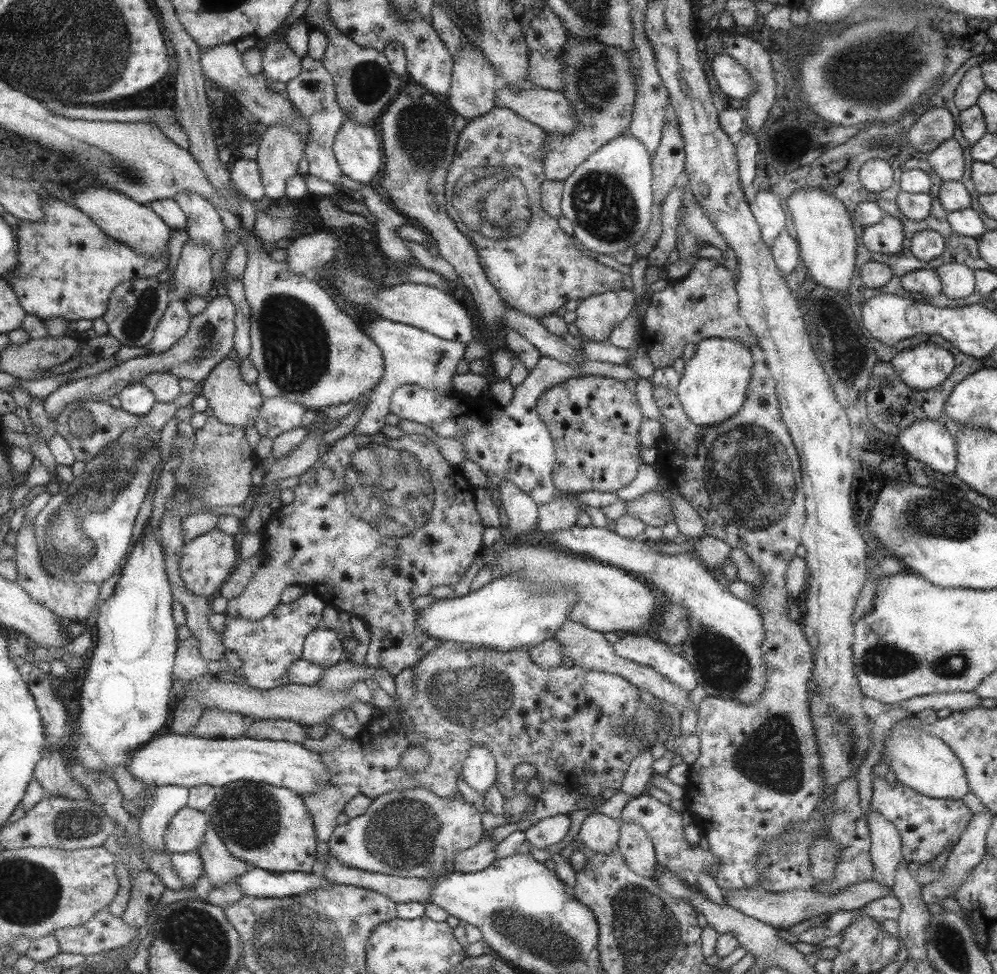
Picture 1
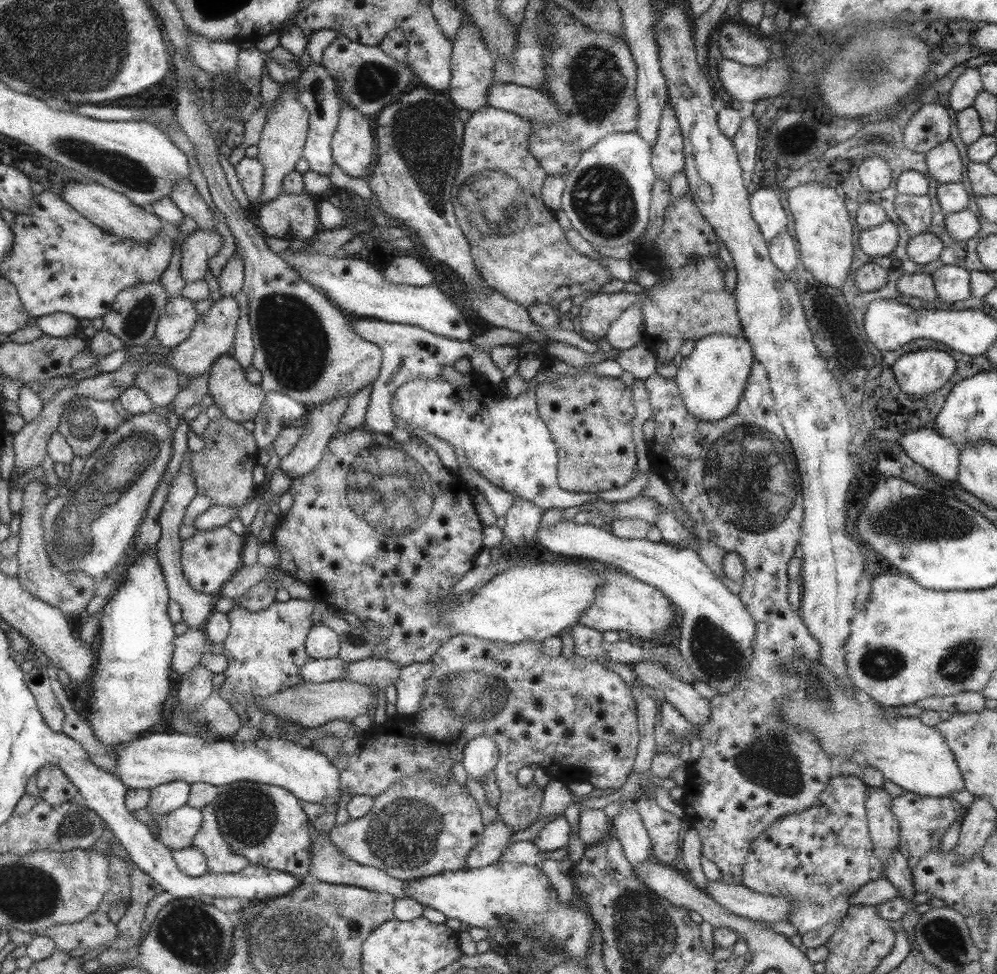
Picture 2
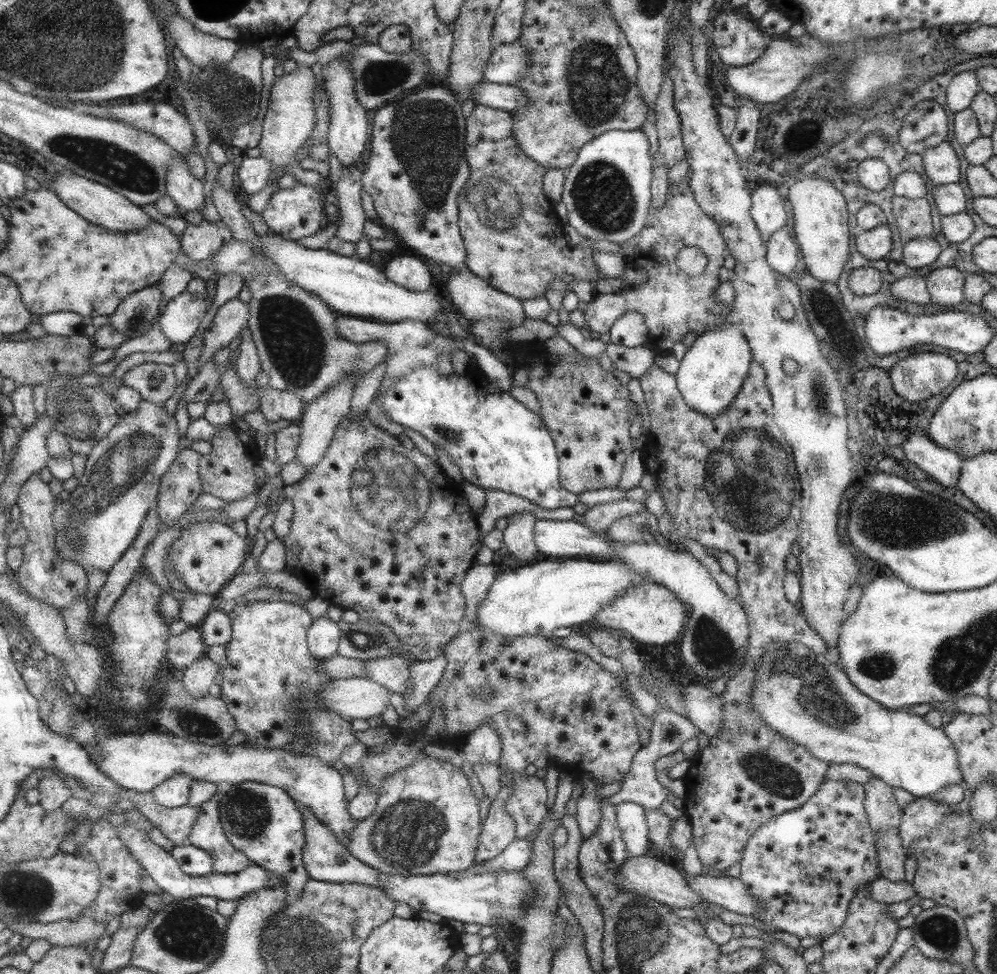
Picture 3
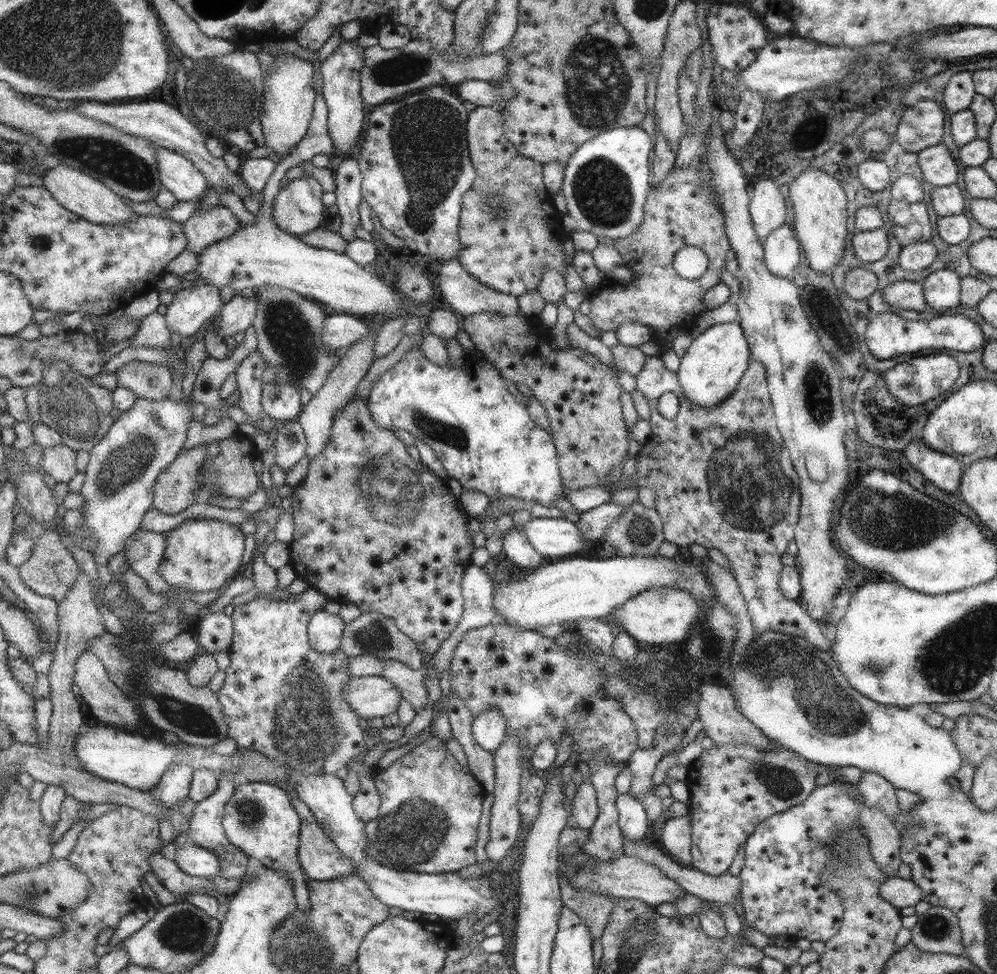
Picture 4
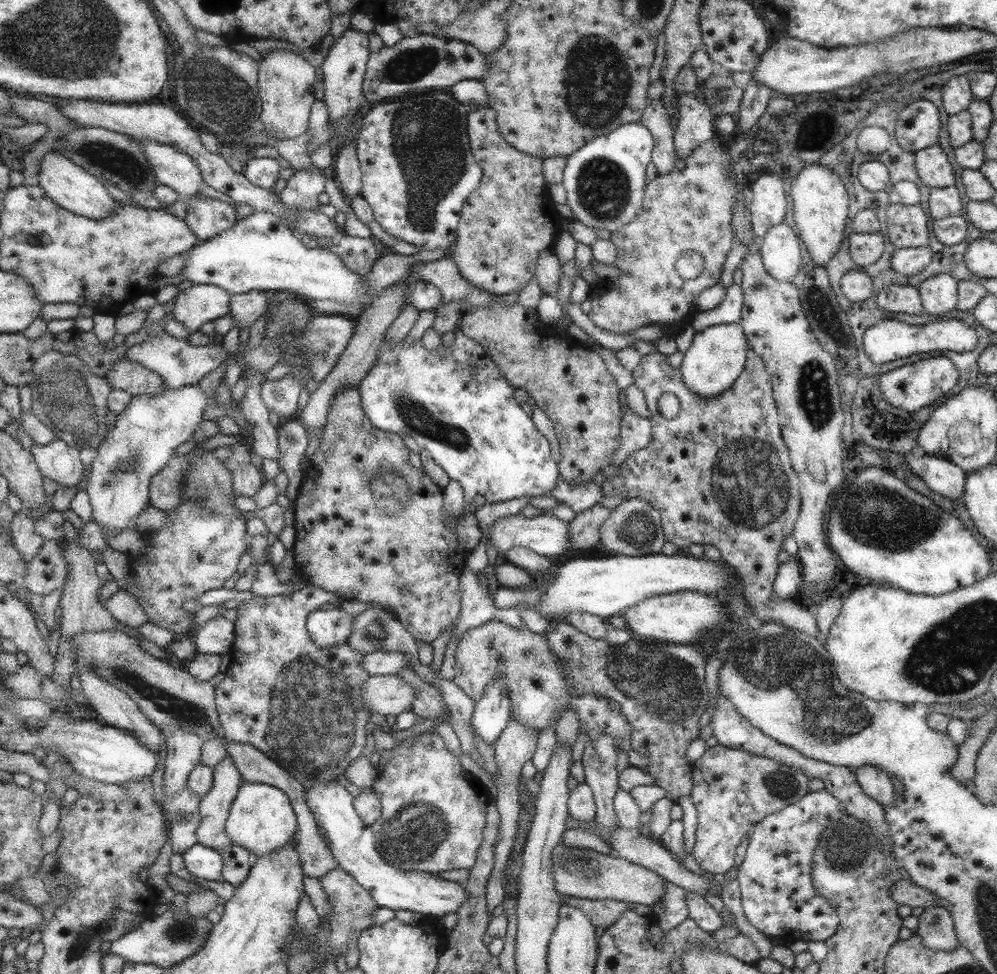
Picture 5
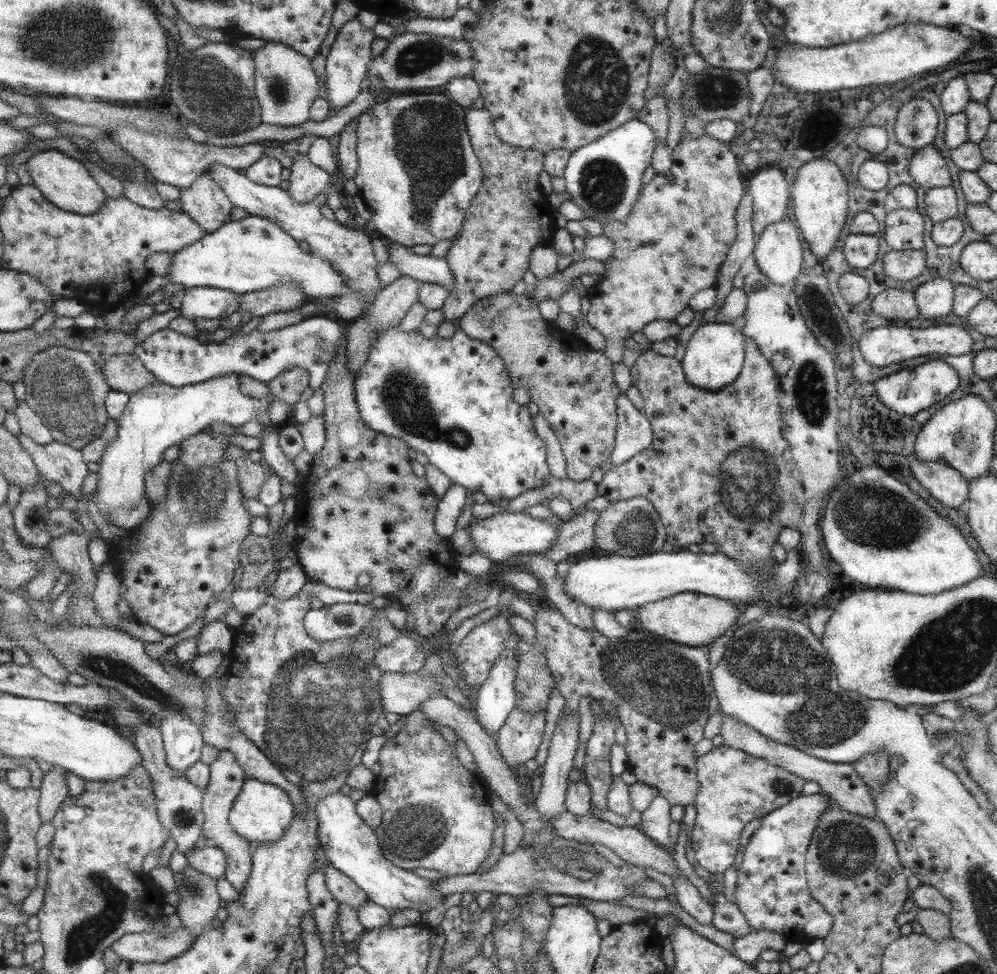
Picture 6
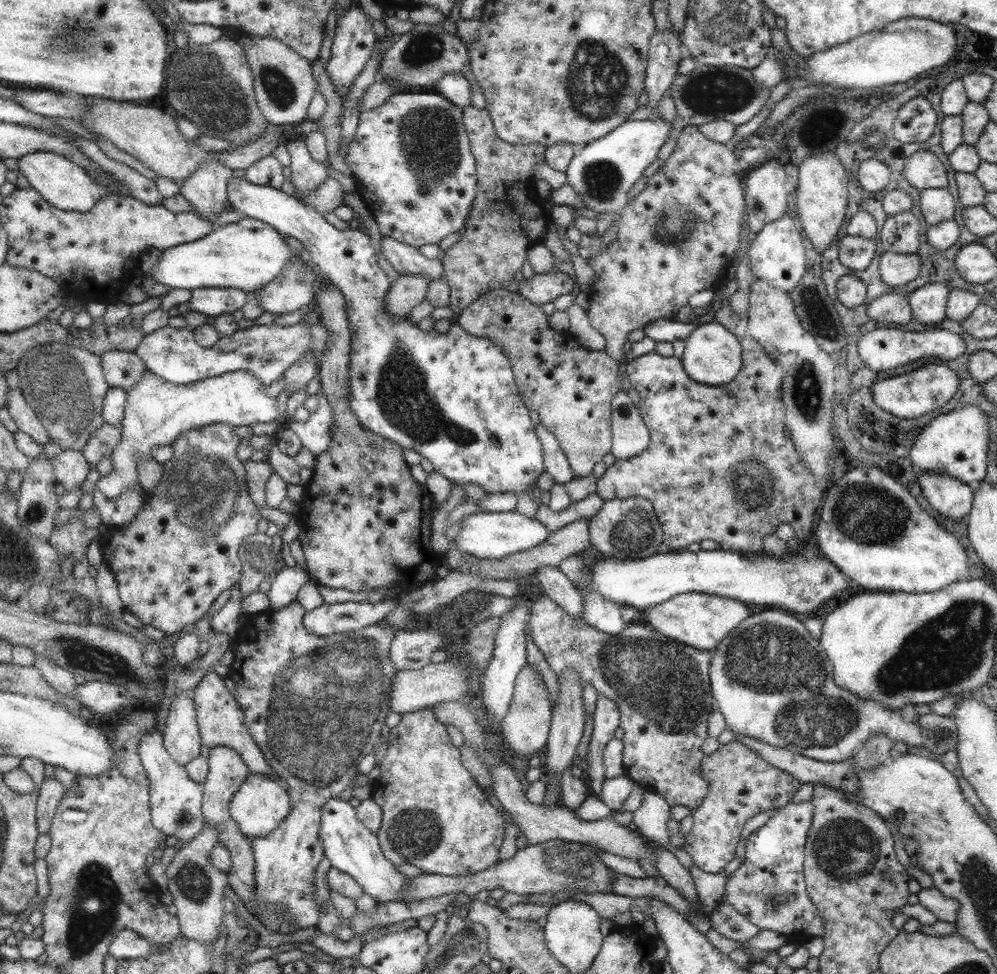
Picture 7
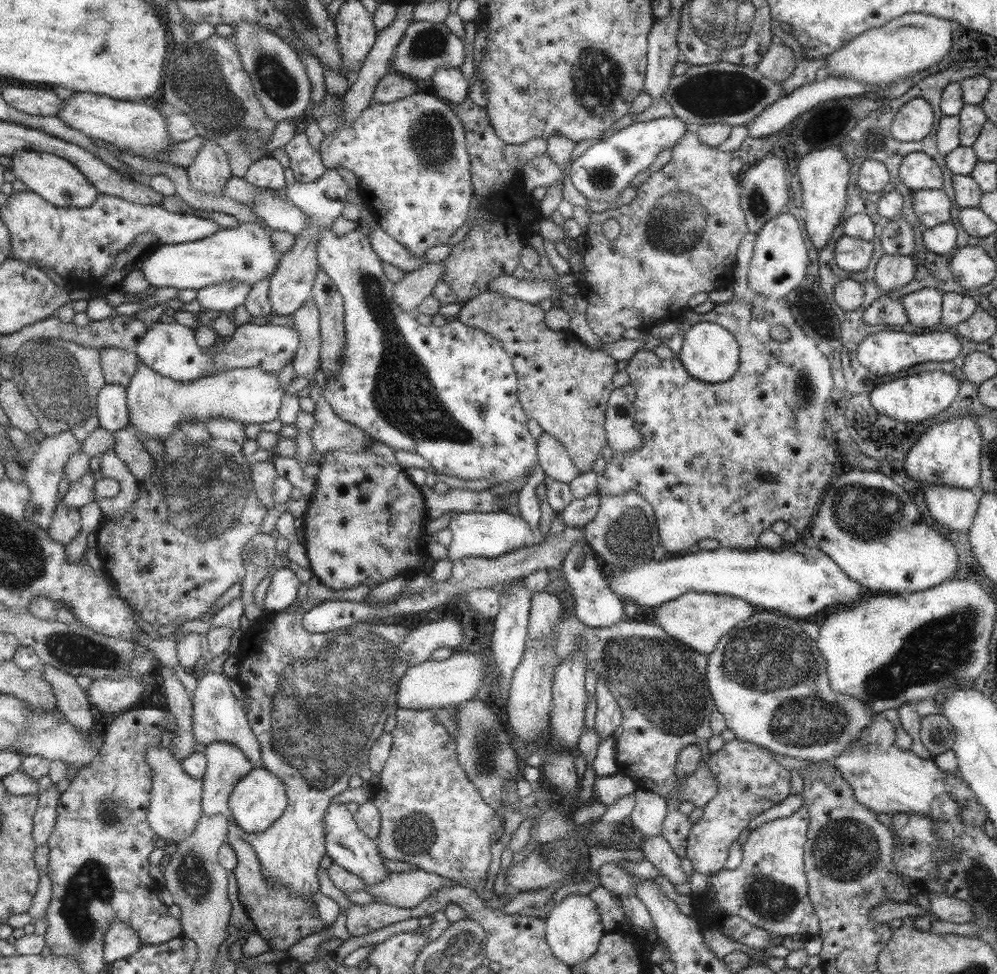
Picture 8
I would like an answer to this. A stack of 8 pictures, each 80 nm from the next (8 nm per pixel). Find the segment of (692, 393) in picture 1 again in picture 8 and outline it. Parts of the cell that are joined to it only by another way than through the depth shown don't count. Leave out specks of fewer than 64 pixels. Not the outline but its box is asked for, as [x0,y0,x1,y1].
[678,321,738,384]

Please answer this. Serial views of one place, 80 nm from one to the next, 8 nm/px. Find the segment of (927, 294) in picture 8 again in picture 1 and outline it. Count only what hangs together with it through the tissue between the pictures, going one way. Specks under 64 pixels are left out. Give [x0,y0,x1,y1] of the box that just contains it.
[934,263,974,299]

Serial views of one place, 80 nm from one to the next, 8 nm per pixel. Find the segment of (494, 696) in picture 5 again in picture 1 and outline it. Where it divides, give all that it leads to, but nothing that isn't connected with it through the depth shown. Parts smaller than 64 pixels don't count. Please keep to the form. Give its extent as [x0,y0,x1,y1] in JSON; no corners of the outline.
[460,746,496,794]

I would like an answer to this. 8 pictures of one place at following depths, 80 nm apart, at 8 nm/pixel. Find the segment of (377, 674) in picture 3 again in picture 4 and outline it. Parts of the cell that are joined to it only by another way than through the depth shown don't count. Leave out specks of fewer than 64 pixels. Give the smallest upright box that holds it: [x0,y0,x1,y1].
[383,659,427,713]

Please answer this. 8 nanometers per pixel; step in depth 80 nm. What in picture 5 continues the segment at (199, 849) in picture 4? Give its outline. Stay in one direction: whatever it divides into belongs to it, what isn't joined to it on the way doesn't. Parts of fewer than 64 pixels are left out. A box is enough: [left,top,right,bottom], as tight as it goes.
[182,843,224,882]

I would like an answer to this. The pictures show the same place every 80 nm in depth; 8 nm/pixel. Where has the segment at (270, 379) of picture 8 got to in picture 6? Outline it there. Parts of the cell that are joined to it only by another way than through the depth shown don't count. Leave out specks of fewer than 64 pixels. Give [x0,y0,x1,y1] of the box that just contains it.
[93,373,269,519]

